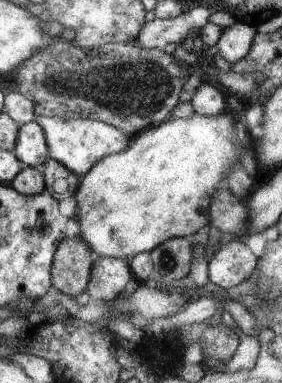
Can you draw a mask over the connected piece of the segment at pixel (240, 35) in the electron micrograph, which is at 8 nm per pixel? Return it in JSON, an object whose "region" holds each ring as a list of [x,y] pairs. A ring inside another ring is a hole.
{"region":[[[236,21],[231,26],[224,26],[224,32],[216,43],[219,54],[232,65],[240,62],[250,52],[256,33],[256,27],[245,22]]]}

